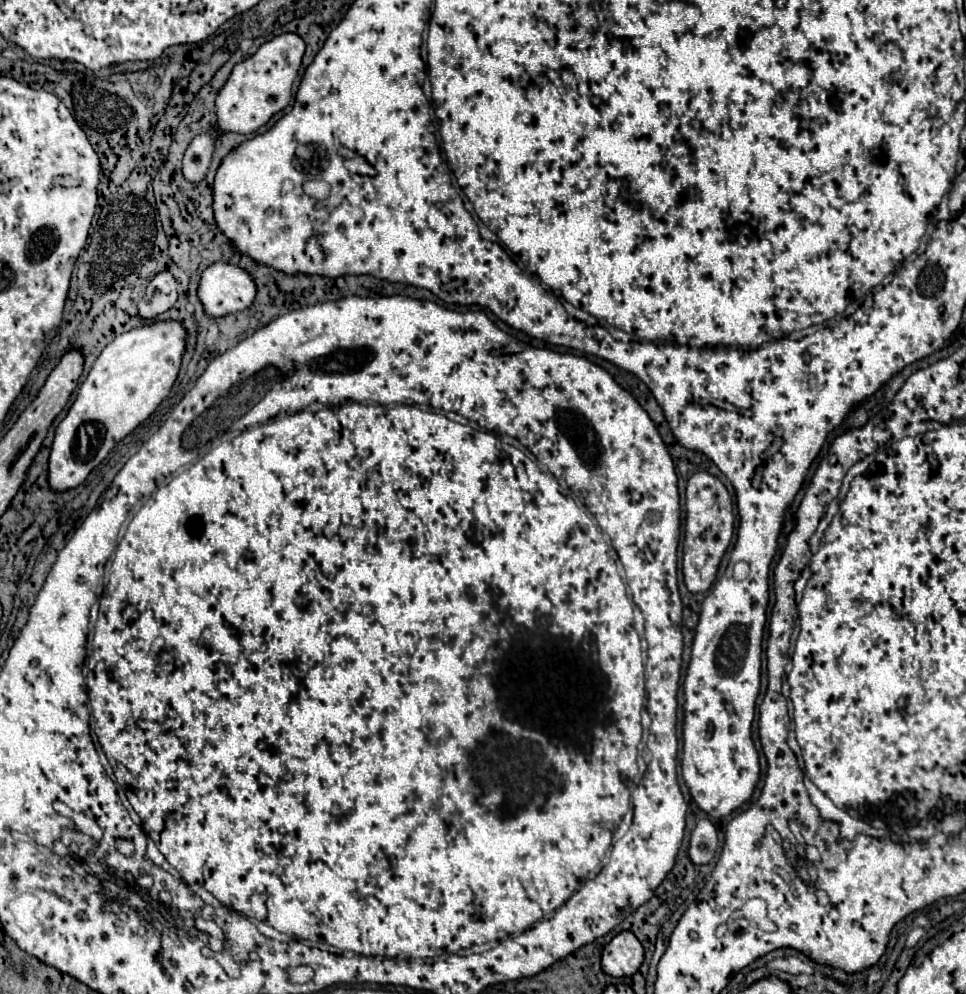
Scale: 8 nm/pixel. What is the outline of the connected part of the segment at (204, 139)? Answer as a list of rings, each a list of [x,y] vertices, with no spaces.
[[[198,134],[186,148],[182,160],[182,174],[192,184],[199,184],[206,178],[215,148],[213,134]]]

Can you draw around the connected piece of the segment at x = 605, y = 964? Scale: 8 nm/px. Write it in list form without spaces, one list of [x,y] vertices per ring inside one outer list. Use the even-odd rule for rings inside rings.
[[[632,932],[616,934],[602,952],[602,970],[610,976],[624,978],[632,976],[644,960],[644,950],[640,940]]]

